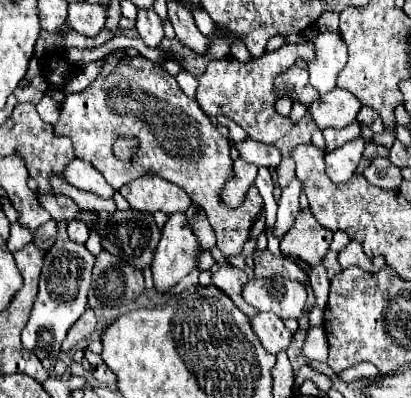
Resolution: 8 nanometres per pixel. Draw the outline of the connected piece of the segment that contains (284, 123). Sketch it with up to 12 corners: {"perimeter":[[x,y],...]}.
{"perimeter":[[312,43],[260,59],[210,61],[196,101],[228,115],[250,139],[276,143],[292,123],[274,111],[272,81]]}

